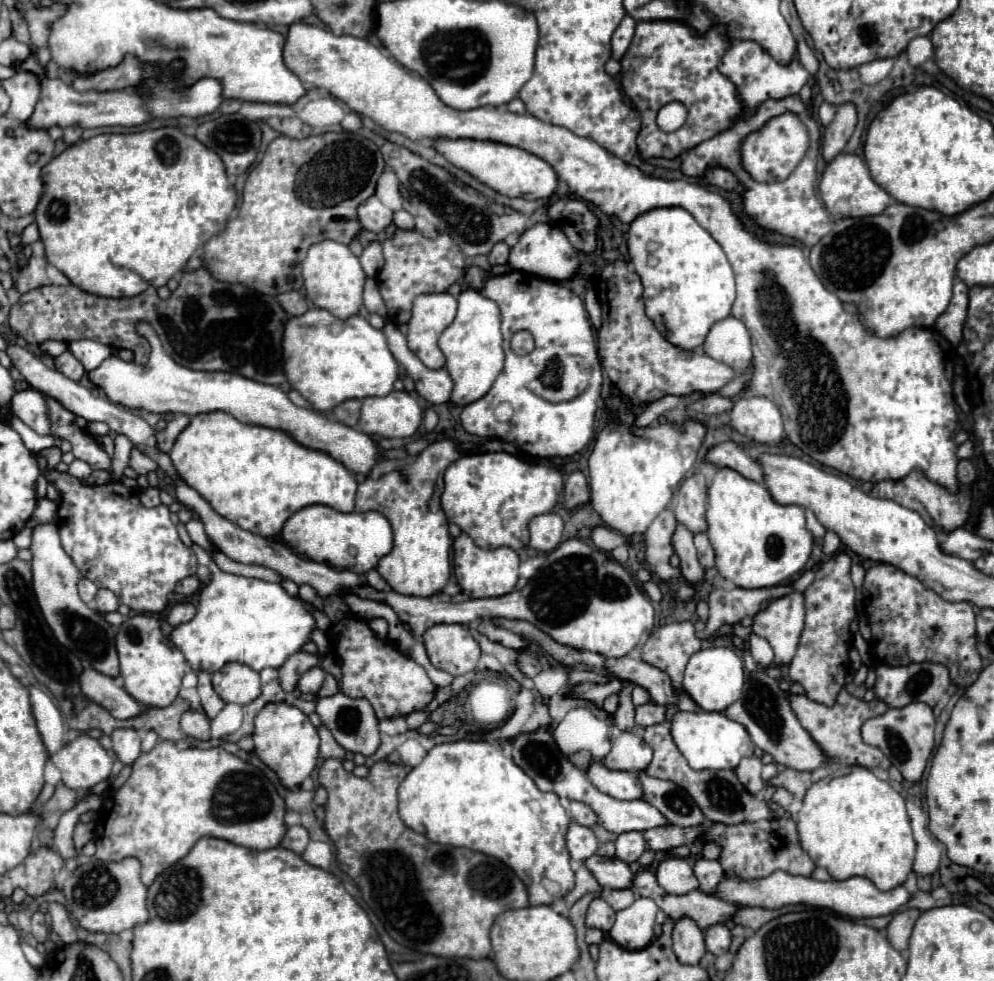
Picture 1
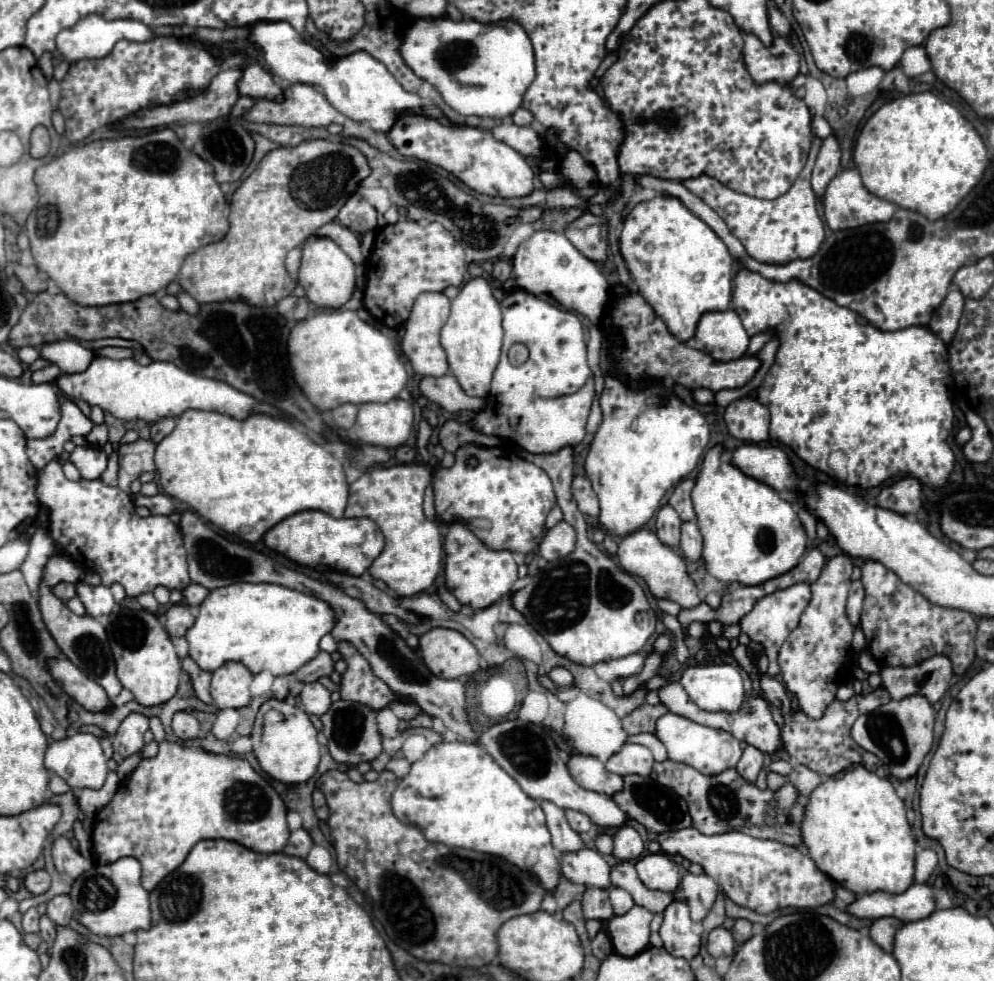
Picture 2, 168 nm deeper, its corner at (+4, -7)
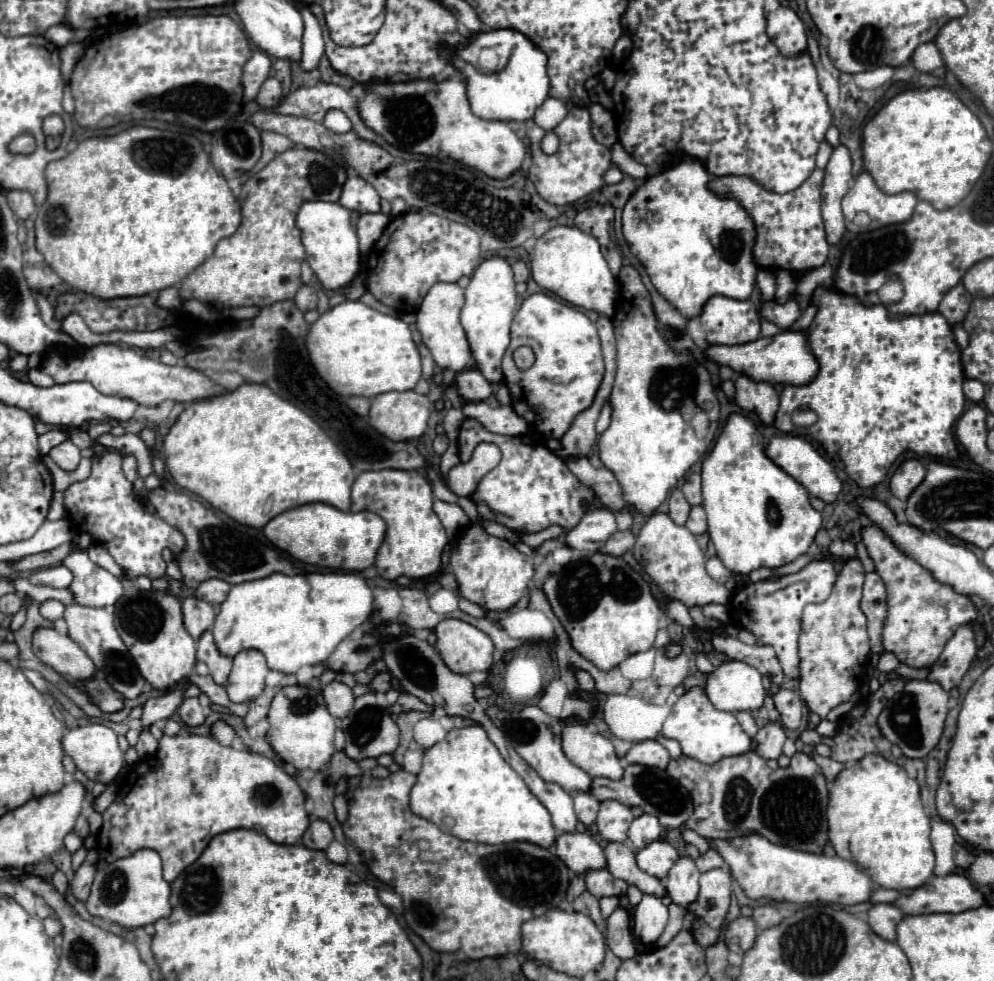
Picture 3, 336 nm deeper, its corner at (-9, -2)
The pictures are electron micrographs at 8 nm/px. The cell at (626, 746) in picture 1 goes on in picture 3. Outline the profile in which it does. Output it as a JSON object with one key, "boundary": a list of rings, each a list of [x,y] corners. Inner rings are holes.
{"boundary":[[[644,740],[644,742],[638,742],[630,748],[630,752],[624,756],[626,764],[642,764],[642,766],[648,766],[648,768],[666,768],[670,756],[668,756],[668,750],[658,744],[656,740]]]}

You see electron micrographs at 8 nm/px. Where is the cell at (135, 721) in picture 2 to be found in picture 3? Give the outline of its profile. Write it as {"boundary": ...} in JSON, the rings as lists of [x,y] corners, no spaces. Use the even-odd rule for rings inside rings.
{"boundary":[[[182,682],[176,688],[172,688],[168,694],[146,700],[146,704],[142,706],[142,716],[140,716],[144,730],[148,730],[158,720],[170,718],[176,712],[176,708],[182,704],[182,694],[186,688],[188,688],[188,682]]]}

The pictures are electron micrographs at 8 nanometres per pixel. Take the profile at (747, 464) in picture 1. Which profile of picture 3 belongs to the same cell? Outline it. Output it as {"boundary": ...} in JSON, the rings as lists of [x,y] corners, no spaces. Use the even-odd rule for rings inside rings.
{"boundary":[[[782,434],[782,436],[770,438],[768,458],[772,458],[772,462],[776,462],[776,466],[780,466],[782,470],[788,470],[788,474],[792,474],[792,478],[796,478],[812,496],[824,500],[826,504],[832,504],[836,500],[838,492],[842,490],[842,482],[838,480],[832,464],[806,438],[792,436],[792,434]]]}

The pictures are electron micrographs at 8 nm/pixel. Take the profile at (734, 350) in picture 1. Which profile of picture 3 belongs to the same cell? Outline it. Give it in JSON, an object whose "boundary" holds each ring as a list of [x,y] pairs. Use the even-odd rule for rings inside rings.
{"boundary":[[[712,296],[700,314],[700,324],[708,344],[732,346],[760,338],[760,318],[750,300]]]}

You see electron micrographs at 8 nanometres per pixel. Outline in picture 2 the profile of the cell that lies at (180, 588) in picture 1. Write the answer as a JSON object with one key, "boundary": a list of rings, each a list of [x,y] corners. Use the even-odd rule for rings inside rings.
{"boundary":[[[191,583],[189,587],[183,589],[183,601],[185,605],[201,605],[203,599],[209,595],[209,589],[207,587],[199,587],[197,583]]]}

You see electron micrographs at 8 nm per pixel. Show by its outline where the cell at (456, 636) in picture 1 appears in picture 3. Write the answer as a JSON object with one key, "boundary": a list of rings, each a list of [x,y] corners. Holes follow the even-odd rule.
{"boundary":[[[448,618],[436,626],[436,650],[444,664],[456,674],[470,674],[474,670],[490,670],[492,640],[468,622]]]}

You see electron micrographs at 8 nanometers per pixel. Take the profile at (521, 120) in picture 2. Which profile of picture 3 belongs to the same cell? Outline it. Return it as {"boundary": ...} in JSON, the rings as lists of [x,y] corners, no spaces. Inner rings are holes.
{"boundary":[[[546,98],[542,102],[542,106],[536,110],[534,122],[544,130],[552,130],[558,122],[562,122],[566,112],[568,112],[568,104],[566,102],[558,100],[558,98]]]}

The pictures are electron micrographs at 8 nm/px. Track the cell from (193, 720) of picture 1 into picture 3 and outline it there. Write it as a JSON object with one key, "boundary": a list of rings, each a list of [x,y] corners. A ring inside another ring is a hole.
{"boundary":[[[188,698],[178,708],[178,714],[186,726],[200,726],[206,720],[206,714],[198,702],[198,698]]]}

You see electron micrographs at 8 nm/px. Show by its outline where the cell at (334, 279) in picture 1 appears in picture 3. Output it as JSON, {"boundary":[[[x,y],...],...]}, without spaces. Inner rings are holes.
{"boundary":[[[306,202],[296,216],[296,224],[302,232],[306,262],[318,276],[320,284],[326,290],[340,290],[348,286],[360,272],[358,236],[350,226],[350,212],[334,202]]]}

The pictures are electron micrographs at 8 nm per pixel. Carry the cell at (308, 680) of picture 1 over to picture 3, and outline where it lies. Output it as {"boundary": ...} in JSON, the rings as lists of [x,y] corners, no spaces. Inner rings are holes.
{"boundary":[[[340,682],[326,684],[322,688],[322,696],[324,696],[324,702],[328,706],[328,712],[332,716],[338,716],[338,718],[344,718],[354,704],[352,690],[346,684],[340,684]]]}

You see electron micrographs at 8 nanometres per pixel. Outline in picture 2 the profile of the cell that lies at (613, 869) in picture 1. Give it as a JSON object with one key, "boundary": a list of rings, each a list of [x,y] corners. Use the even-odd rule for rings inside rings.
{"boundary":[[[583,847],[579,851],[561,855],[561,875],[567,877],[571,883],[607,889],[611,885],[609,871],[609,863],[601,857],[601,853],[593,849]]]}

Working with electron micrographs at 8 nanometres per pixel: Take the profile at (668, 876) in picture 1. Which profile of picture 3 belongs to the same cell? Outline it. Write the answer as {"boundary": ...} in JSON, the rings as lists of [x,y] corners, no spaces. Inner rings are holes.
{"boundary":[[[656,840],[636,852],[640,870],[644,870],[646,874],[650,874],[658,880],[668,876],[668,870],[678,862],[678,858],[680,858],[678,850],[664,840]]]}

